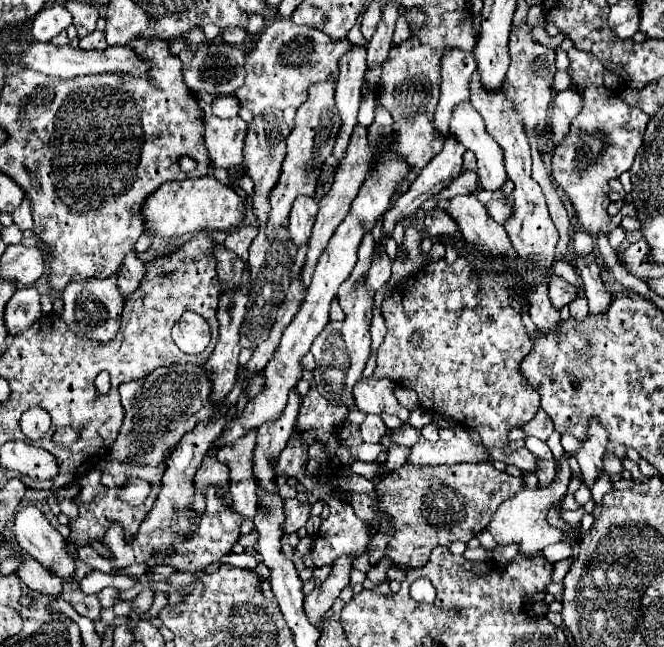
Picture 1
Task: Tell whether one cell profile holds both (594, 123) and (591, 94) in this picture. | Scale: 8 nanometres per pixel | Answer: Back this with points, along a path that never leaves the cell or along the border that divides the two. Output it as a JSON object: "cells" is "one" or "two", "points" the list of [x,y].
{"cells":"one","points":[[587,109]]}

